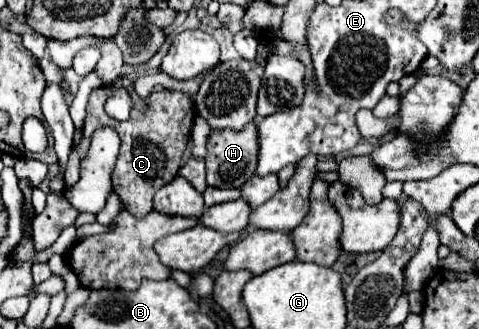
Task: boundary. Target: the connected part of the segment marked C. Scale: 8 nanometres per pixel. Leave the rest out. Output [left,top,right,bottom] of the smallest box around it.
[65,79,193,217]

